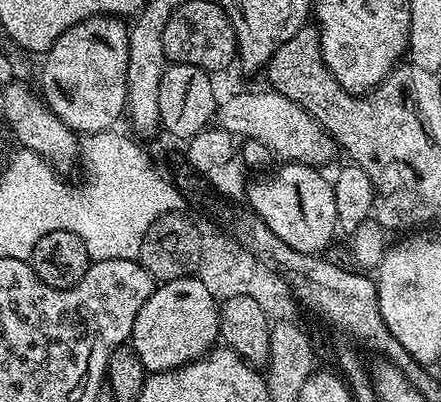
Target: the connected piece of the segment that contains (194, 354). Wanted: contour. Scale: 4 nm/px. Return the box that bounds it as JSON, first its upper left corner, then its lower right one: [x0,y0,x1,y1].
[129,276,220,374]

